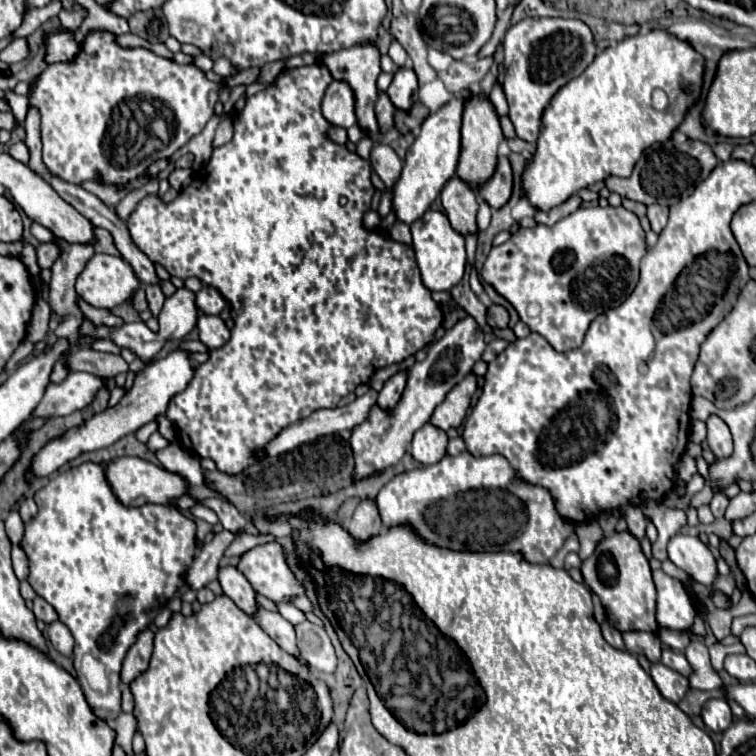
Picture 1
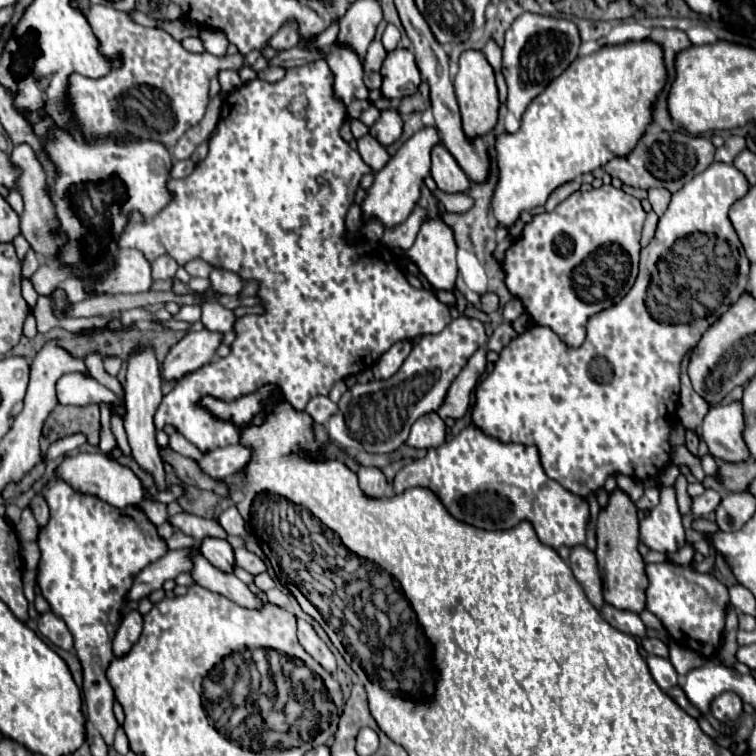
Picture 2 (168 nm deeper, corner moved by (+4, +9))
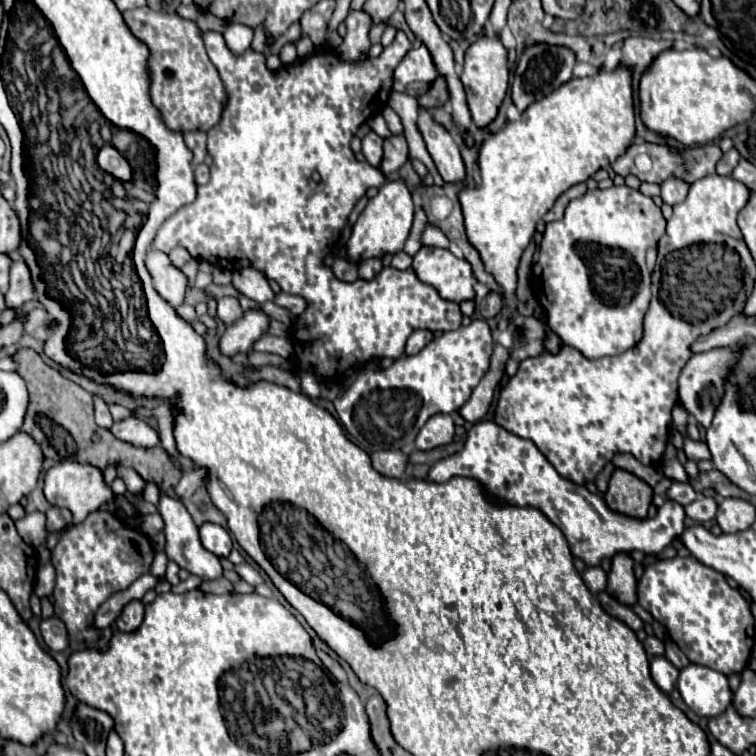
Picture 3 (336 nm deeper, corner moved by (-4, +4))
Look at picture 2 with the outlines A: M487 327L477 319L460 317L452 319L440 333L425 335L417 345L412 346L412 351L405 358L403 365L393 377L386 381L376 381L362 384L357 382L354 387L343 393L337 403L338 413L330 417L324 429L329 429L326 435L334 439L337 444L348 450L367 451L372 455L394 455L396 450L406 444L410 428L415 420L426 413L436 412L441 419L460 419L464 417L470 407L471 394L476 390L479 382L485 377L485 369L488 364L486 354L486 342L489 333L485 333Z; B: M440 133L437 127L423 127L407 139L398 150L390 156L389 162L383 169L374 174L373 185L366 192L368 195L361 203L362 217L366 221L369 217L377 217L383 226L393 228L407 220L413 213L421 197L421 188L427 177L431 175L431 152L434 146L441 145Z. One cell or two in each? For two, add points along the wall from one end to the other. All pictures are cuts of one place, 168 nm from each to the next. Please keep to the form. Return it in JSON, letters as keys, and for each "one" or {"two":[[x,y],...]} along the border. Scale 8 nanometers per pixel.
{"A":{"two":[[485,346],[481,346],[466,361],[464,367],[448,386],[447,392],[436,412]]},"B":"one"}

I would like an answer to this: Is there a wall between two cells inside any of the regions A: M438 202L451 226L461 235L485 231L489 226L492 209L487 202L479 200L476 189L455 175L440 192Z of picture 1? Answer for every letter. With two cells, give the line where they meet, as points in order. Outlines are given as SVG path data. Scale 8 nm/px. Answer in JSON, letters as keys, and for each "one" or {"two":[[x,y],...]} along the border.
{"A":{"two":[[479,200],[475,215],[478,230]]}}

